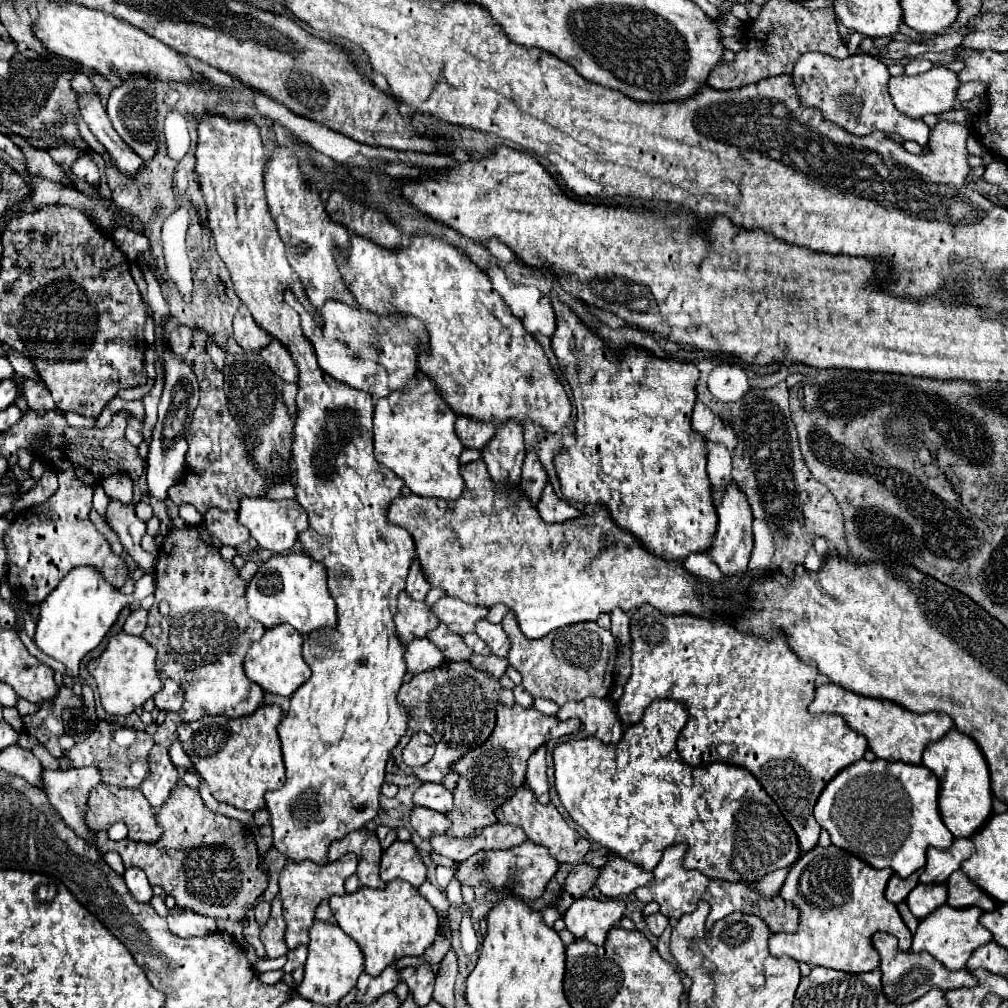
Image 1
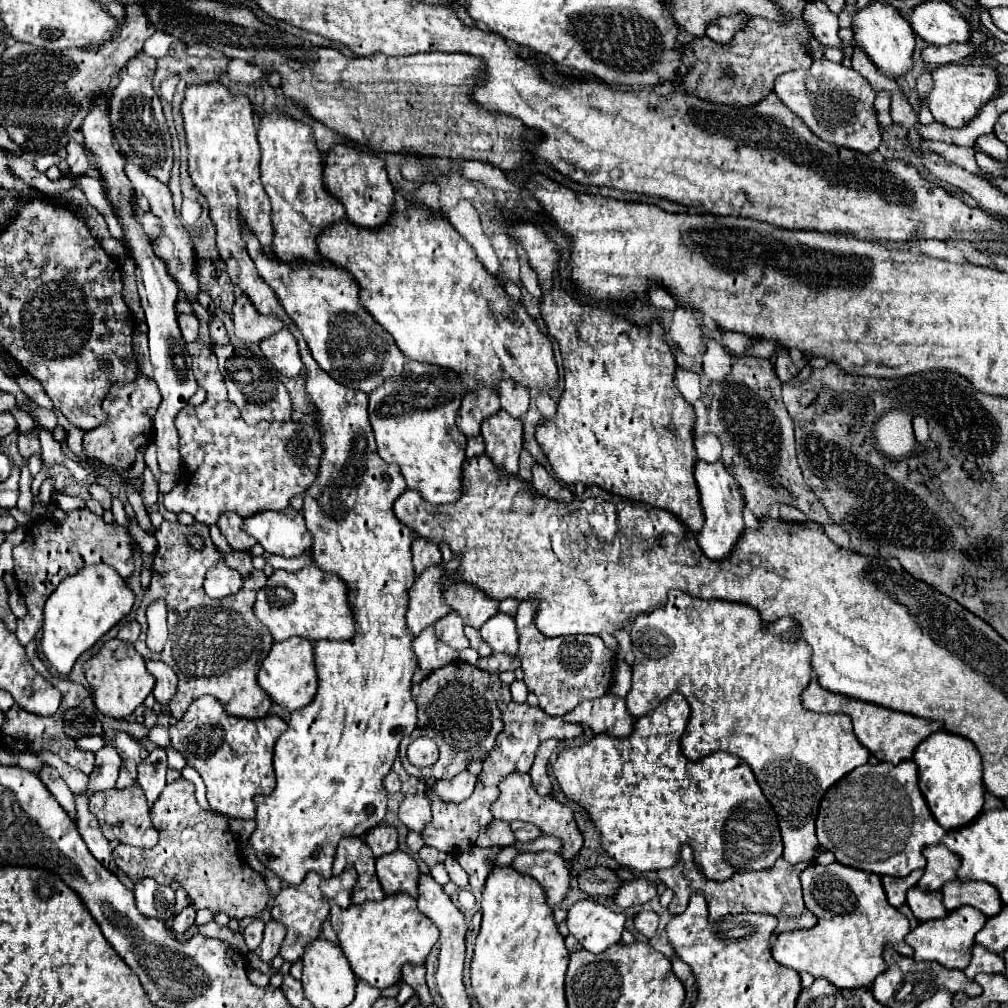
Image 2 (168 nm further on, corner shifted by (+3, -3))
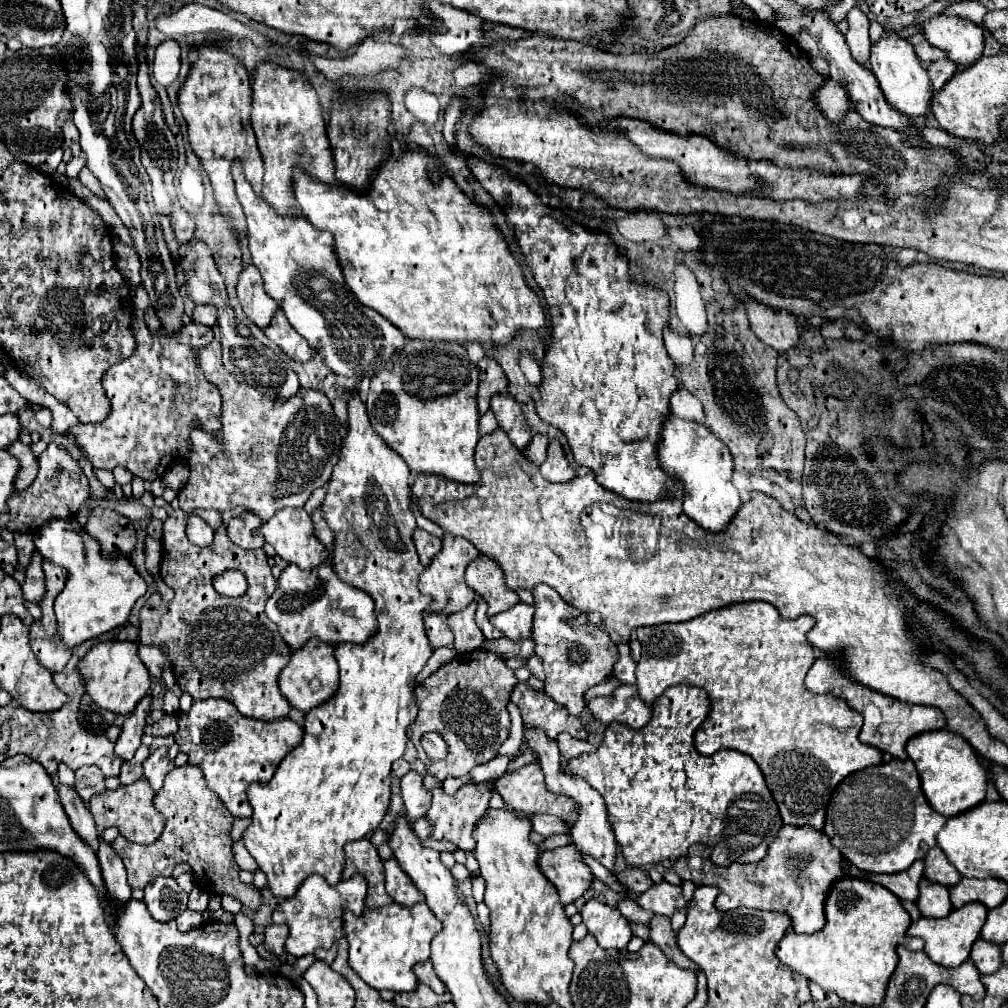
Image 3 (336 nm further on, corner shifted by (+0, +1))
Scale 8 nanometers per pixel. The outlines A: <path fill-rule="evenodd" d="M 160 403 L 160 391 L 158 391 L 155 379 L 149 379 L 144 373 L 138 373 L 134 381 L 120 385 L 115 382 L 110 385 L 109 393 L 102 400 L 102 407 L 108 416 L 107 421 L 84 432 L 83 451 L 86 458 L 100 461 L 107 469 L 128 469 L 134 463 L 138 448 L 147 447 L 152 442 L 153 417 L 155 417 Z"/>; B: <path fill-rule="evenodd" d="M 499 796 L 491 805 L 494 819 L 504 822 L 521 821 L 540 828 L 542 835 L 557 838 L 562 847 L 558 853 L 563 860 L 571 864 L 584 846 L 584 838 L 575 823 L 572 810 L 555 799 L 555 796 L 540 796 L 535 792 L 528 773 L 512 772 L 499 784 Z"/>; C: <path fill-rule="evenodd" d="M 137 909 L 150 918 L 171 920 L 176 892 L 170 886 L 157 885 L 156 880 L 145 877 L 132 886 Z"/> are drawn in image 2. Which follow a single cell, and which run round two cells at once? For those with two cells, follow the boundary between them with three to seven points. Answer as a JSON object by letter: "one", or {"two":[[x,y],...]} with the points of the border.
{"A":"one","B":"one","C":"one"}

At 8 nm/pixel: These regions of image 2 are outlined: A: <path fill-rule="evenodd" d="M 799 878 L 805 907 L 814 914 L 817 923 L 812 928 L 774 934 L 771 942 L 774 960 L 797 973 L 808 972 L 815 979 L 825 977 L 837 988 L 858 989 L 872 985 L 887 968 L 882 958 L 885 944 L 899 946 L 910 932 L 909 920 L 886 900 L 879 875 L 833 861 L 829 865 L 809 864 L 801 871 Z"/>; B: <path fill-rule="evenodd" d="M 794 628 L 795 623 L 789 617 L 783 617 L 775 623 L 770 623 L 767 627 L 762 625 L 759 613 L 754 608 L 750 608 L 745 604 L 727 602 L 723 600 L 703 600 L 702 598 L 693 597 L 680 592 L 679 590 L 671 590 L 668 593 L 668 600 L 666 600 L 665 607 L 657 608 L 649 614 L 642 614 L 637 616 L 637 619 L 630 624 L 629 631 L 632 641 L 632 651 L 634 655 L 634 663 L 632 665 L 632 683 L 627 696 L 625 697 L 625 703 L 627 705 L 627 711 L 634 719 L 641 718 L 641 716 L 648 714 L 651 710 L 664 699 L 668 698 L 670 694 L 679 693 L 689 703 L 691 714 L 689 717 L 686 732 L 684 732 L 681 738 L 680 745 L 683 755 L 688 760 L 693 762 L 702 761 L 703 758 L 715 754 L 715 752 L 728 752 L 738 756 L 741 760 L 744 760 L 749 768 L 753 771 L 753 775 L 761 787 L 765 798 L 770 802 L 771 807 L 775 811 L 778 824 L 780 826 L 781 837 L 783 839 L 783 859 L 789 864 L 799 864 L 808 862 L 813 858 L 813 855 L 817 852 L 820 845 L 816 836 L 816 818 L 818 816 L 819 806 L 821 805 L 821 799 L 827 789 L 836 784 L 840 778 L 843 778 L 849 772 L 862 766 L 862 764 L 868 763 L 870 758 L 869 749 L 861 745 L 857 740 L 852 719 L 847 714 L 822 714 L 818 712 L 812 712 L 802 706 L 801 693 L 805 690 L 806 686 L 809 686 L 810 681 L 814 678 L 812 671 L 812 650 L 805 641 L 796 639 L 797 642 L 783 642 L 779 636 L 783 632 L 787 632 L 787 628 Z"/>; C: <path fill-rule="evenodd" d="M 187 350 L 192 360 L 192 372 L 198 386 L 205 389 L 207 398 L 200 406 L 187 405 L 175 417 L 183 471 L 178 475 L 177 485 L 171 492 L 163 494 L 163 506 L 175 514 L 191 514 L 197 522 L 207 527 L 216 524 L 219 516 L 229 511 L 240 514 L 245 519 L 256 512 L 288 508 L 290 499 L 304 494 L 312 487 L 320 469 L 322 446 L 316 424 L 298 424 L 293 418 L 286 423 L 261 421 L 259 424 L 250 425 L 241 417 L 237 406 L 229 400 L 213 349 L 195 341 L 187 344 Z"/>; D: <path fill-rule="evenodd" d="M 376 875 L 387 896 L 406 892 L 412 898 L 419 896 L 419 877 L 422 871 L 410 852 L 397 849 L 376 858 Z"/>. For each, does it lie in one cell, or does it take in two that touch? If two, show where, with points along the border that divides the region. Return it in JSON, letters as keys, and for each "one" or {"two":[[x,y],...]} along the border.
{"A":"one","B":"one","C":"one","D":"one"}

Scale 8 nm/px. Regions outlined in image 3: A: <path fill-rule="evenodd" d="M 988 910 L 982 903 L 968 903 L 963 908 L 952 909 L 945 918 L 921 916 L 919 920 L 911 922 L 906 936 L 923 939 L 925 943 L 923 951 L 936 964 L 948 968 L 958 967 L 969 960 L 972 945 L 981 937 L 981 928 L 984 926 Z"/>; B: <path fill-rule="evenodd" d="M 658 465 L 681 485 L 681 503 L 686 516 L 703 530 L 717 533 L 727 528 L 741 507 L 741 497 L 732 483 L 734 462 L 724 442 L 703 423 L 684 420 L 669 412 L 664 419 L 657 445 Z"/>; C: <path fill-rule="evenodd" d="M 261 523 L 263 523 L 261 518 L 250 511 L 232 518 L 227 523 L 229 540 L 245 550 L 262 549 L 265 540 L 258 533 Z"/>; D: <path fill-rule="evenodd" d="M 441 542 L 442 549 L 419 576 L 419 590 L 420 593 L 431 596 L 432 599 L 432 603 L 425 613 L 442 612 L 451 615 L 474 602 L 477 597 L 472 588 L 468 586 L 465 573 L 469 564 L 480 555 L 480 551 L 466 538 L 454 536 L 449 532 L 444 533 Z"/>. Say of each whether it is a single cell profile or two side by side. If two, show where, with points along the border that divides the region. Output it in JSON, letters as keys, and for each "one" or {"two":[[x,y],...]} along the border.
{"A":"one","B":"one","C":"one","D":"one"}

